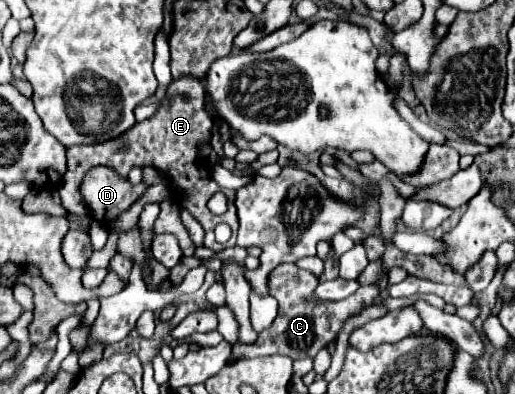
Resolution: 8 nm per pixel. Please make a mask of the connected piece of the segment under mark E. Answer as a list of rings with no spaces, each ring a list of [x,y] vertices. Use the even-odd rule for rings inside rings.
[[[181,77],[181,79],[171,81],[171,85],[167,87],[167,95],[161,101],[161,109],[151,119],[137,123],[133,129],[129,129],[125,135],[121,135],[117,139],[111,139],[111,141],[105,141],[99,145],[77,145],[77,147],[67,149],[67,173],[65,173],[63,183],[59,187],[62,205],[68,212],[91,218],[91,211],[87,209],[85,201],[81,199],[81,193],[79,193],[81,179],[89,167],[109,165],[109,167],[117,169],[119,175],[127,175],[133,165],[147,165],[149,163],[149,165],[157,167],[157,165],[173,165],[175,163],[175,169],[179,171],[181,177],[169,177],[167,179],[171,193],[173,193],[173,199],[177,203],[181,203],[203,225],[205,245],[209,249],[223,251],[227,247],[233,247],[235,237],[237,237],[237,213],[235,213],[235,205],[233,205],[235,191],[219,187],[213,181],[209,167],[205,167],[205,163],[199,157],[201,141],[205,141],[205,143],[211,141],[211,129],[213,129],[213,117],[205,109],[205,87],[203,87],[203,83],[195,77]],[[217,191],[227,195],[227,211],[223,215],[213,215],[207,209],[207,201]],[[217,223],[227,223],[233,231],[233,239],[229,239],[227,243],[217,243],[215,235],[213,235],[213,229]]]

